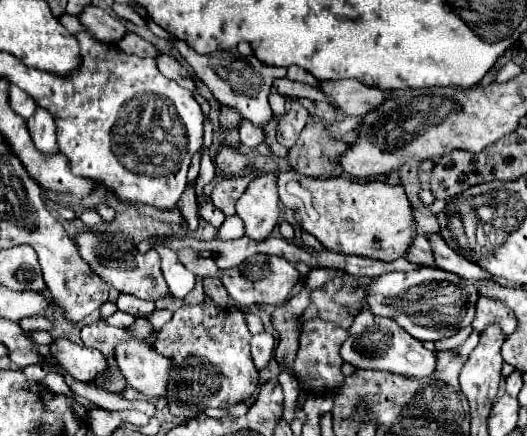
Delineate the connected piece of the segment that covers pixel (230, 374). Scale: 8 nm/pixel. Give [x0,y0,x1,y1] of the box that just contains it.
[155,298,259,418]

